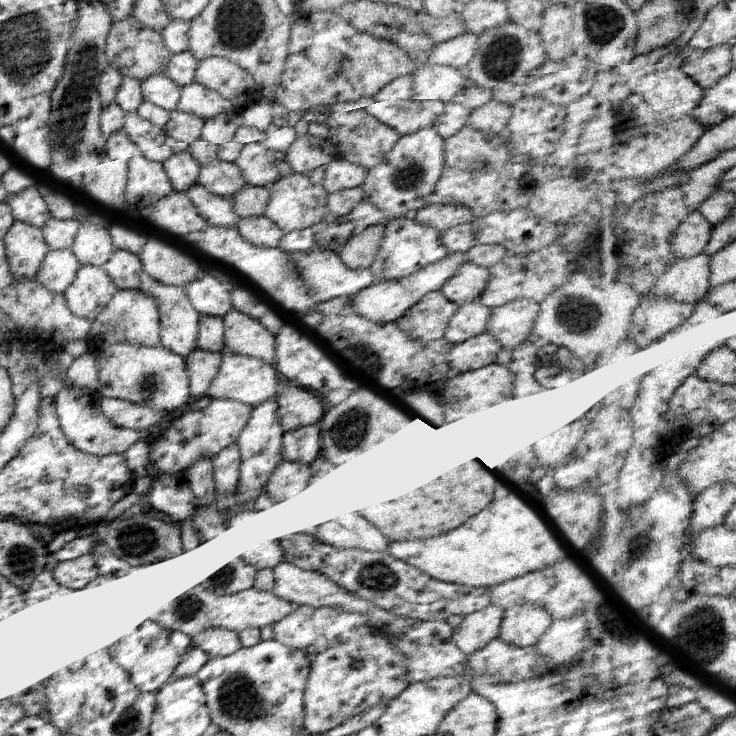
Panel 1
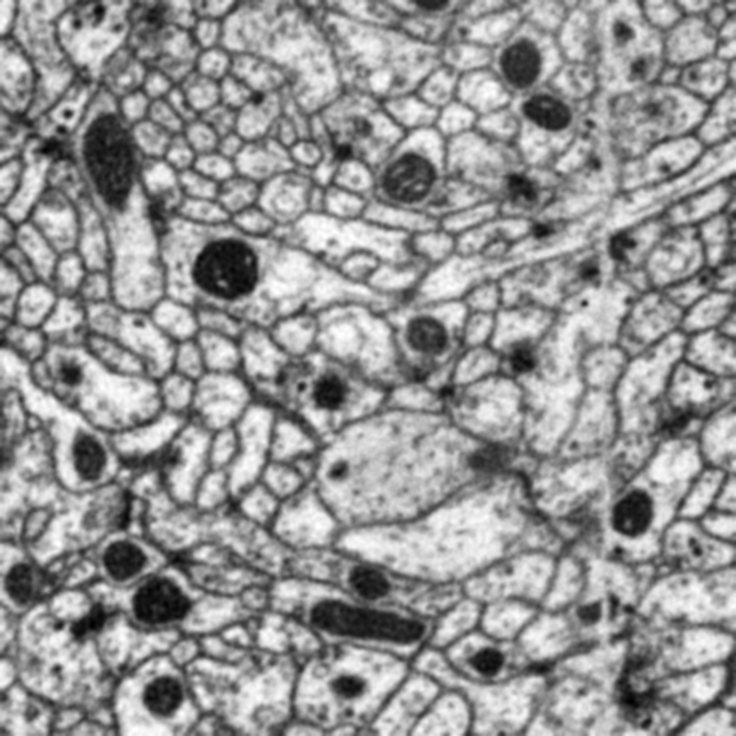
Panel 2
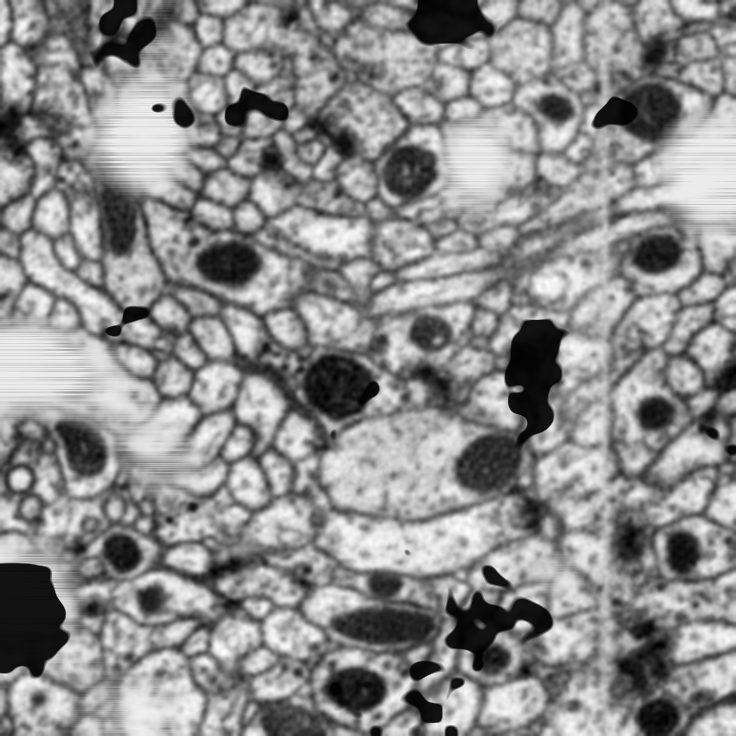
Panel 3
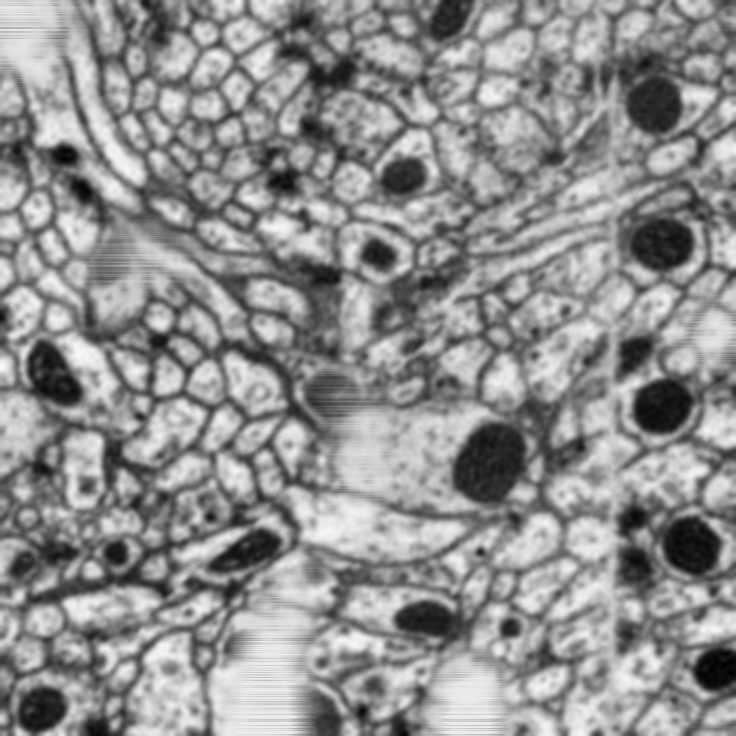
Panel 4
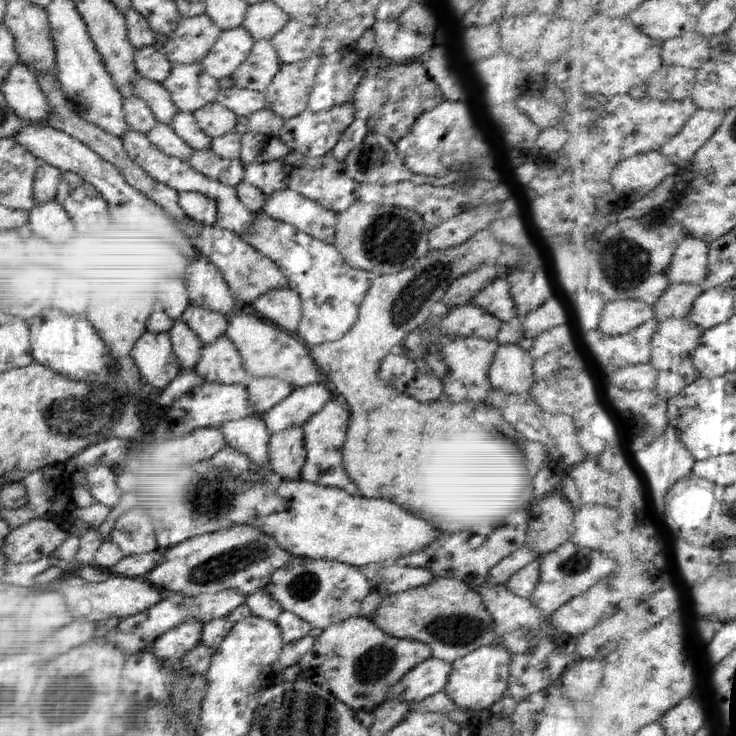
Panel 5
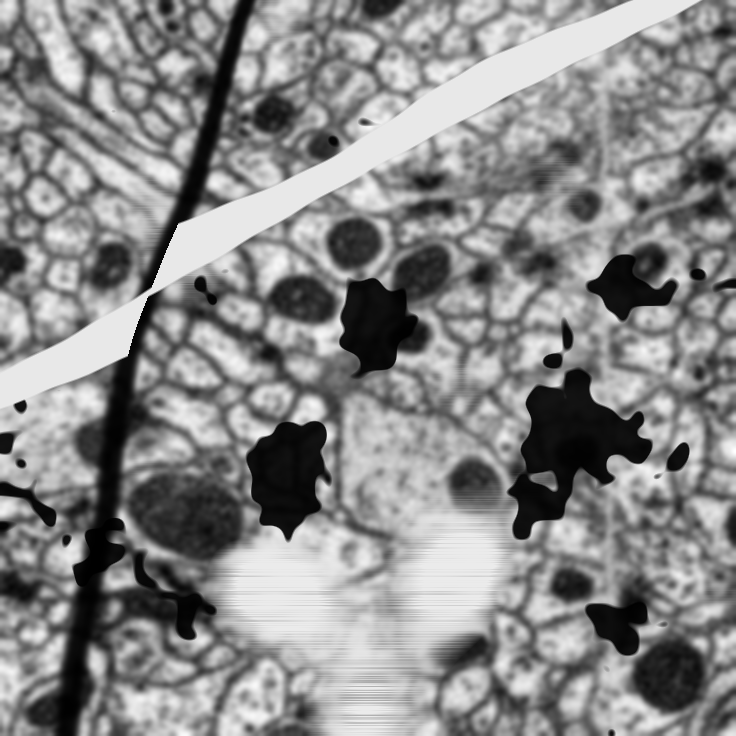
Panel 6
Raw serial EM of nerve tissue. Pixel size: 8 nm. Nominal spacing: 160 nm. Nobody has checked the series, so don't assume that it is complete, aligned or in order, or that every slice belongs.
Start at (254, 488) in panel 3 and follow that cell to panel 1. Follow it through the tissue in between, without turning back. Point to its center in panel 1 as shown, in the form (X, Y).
(289, 483)

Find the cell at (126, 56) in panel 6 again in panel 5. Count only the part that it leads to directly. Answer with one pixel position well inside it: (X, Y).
(154, 94)

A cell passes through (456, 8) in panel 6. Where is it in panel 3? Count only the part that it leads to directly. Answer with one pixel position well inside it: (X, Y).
(522, 50)

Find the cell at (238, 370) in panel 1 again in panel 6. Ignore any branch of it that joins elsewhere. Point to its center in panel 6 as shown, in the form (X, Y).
(189, 370)

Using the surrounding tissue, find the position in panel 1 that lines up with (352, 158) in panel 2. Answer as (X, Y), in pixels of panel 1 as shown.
(353, 156)

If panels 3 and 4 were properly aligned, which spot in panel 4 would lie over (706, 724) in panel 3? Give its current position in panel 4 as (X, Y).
(713, 716)

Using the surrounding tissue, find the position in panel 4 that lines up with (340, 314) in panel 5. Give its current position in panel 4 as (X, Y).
(320, 326)

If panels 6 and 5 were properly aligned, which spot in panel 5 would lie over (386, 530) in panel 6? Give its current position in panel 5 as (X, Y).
(405, 509)

